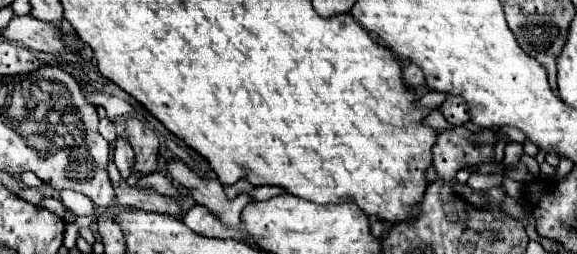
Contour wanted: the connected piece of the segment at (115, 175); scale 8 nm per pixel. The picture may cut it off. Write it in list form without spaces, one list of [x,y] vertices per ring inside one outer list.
[[[108,162],[108,174],[110,174],[110,182],[114,186],[114,192],[116,192],[116,200],[120,204],[128,204],[128,206],[134,206],[138,210],[144,210],[144,212],[156,212],[156,214],[168,214],[172,218],[178,218],[180,220],[180,204],[172,198],[166,198],[166,196],[160,196],[152,190],[138,190],[138,188],[130,188],[114,162]]]

